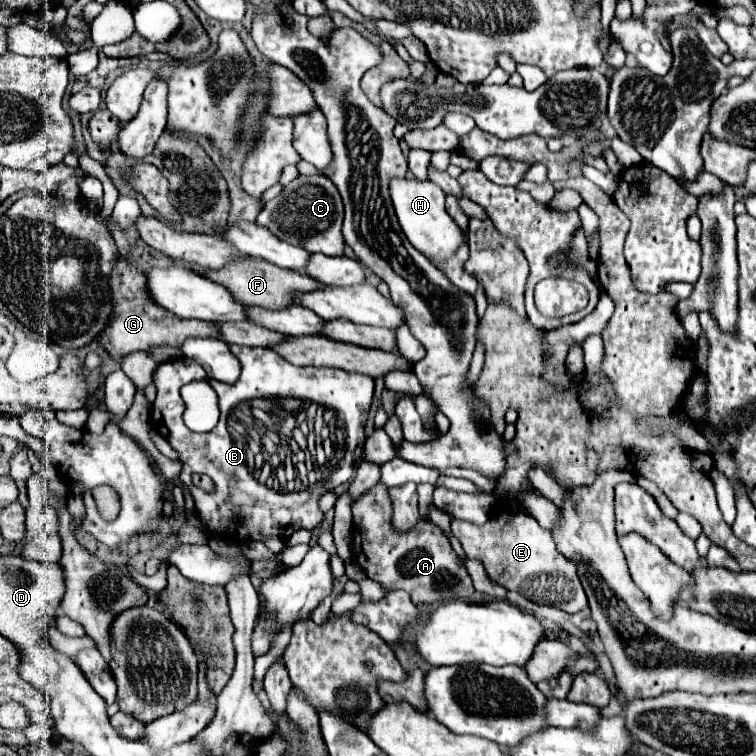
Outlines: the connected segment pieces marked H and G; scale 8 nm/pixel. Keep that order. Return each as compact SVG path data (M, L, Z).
M392 178L390 182L390 196L392 204L396 208L396 216L400 220L400 226L410 240L410 244L420 250L430 260L446 260L452 258L460 244L466 242L466 234L462 228L450 218L450 214L444 208L444 192L434 182L426 180L408 180L408 178Z
M124 258L116 260L110 284L112 284L112 296L114 296L116 310L108 326L100 334L100 342L114 358L136 352L136 350L148 350L152 346L180 348L182 342L190 336L218 338L218 330L214 330L212 322L174 318L174 314L166 314L166 310L162 310L160 306L154 306L154 300L150 298L150 292L146 290L146 276L134 266L132 260L124 260Z

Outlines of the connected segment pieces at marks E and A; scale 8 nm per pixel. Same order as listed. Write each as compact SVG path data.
M504 508L494 518L490 518L486 526L452 520L452 534L460 540L466 556L480 560L488 578L492 578L492 582L498 582L506 590L514 590L530 602L556 606L570 614L580 612L588 606L576 564L556 550L550 532L542 530L530 514L510 512L508 508Z
M376 484L370 488L354 506L354 528L352 528L352 560L368 572L368 578L376 580L386 592L390 590L406 590L412 598L414 604L430 604L430 602L442 602L442 600L464 600L474 594L472 580L464 568L464 564L458 560L456 552L452 550L448 538L442 534L442 530L430 522L430 520L420 520L414 530L408 534L400 534L394 530L390 518L392 518L392 506L390 506L390 496L384 484Z

